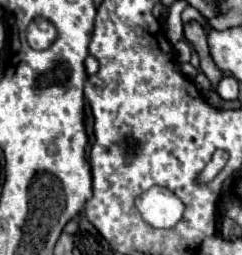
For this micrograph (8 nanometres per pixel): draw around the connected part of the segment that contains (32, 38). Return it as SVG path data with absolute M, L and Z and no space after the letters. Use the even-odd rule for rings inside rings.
M35 17L29 27L27 27L27 41L33 49L43 51L47 49L53 41L57 39L57 29L53 27L51 21L43 19L43 17Z

